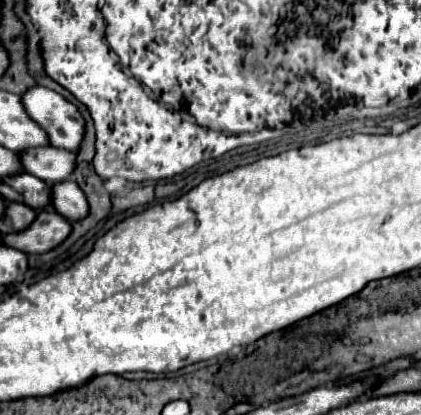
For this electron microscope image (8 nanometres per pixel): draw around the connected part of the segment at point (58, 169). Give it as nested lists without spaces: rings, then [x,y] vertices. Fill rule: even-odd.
[[[29,148],[29,152],[21,154],[21,164],[25,172],[45,180],[47,184],[59,184],[73,176],[73,168],[77,164],[75,152],[65,152],[61,148]]]

